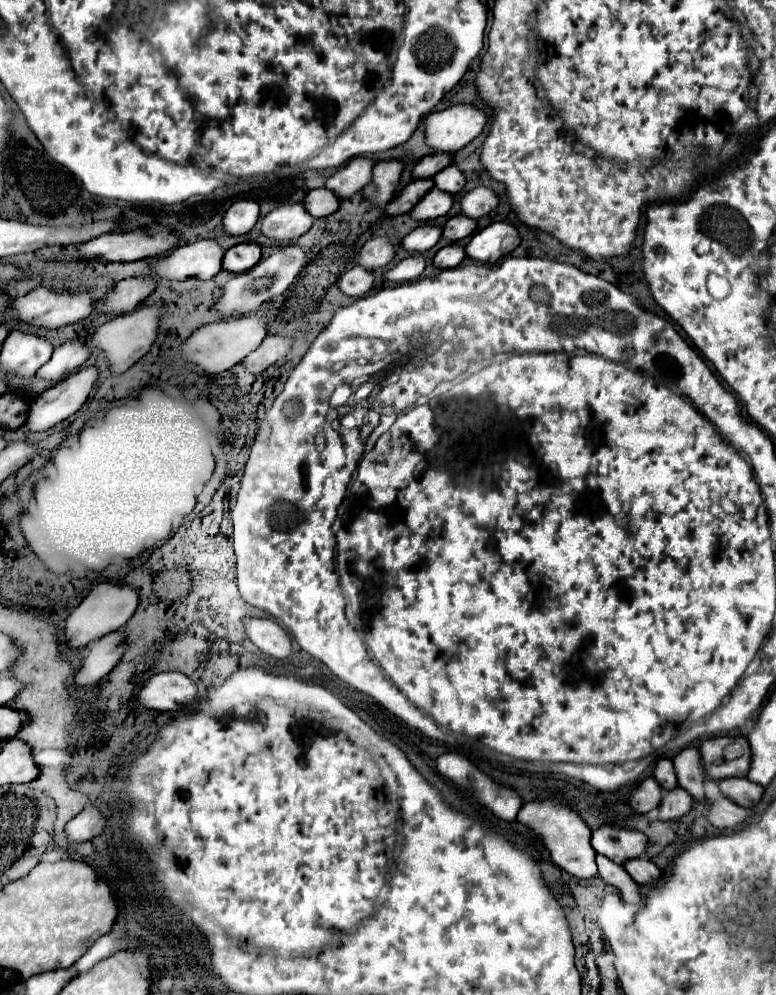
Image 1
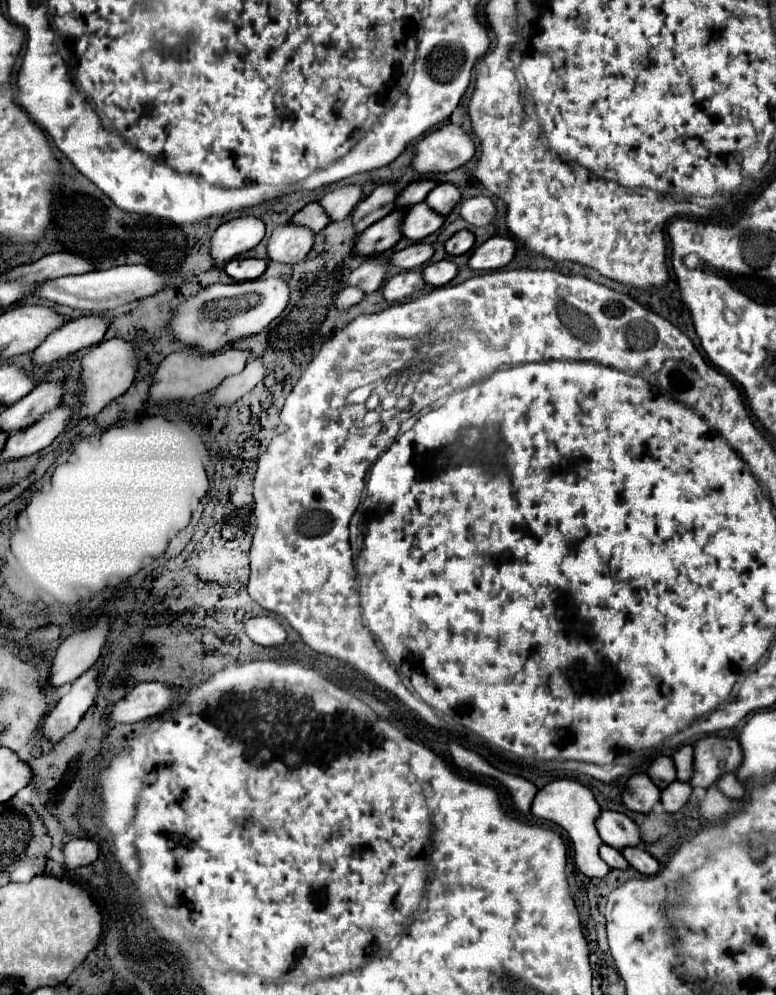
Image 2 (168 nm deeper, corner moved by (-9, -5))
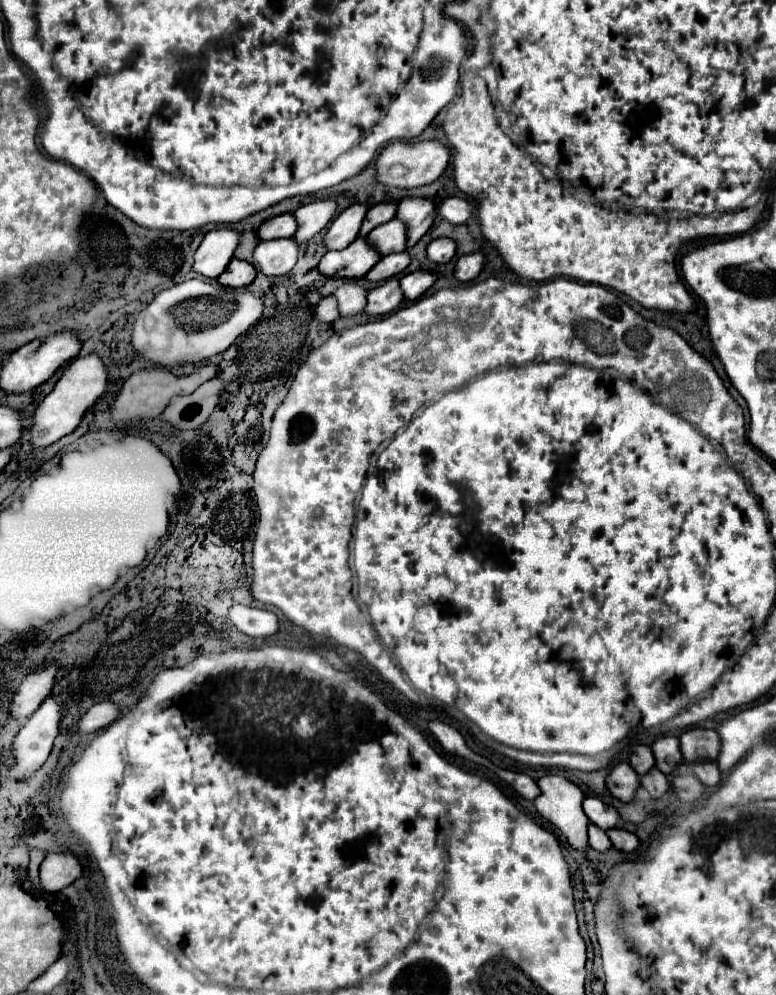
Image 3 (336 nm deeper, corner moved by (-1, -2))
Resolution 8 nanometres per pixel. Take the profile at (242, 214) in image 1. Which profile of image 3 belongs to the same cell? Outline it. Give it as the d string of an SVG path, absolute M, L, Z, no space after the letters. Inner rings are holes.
M218 228L204 236L200 248L194 256L194 272L206 276L206 278L218 278L228 262L232 260L232 254L240 242L240 234L230 228Z

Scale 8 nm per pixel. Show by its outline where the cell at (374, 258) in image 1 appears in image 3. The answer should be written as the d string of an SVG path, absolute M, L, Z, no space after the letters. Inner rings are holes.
M346 280L336 292L334 296L338 298L338 306L340 306L340 318L346 316L356 316L364 310L366 306L366 290L356 282L356 280Z

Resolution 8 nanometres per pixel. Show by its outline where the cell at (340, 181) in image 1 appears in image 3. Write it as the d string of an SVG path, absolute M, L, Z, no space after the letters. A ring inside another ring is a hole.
M328 198L314 200L314 202L304 204L298 210L294 210L298 230L292 236L292 240L296 244L308 242L312 236L316 236L320 230L324 230L330 224L330 220L334 218L334 212L336 212L336 202L328 200Z

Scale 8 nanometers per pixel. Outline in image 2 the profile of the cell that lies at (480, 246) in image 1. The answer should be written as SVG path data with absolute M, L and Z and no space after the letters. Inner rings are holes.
M494 235L474 249L468 265L470 269L478 271L496 271L506 267L514 259L514 253L516 253L516 243L512 239Z

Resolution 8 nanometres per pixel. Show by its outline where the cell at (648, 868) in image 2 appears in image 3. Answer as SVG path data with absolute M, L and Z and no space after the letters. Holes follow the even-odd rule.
M612 828L606 832L612 840L612 846L622 850L622 852L634 852L638 848L638 838L636 834L628 832L628 830L622 830L622 828Z

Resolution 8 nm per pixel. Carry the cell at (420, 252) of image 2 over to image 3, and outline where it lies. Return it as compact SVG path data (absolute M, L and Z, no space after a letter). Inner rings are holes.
M408 252L384 256L384 258L380 258L380 262L366 274L366 280L368 280L368 282L386 282L386 278L398 276L408 264L410 264Z

